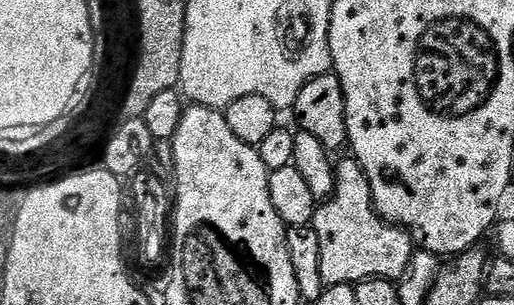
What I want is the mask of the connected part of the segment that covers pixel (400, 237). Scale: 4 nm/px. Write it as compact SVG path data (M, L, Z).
M346 155L343 161L339 160L335 164L334 193L315 208L312 224L316 235L320 235L320 275L323 286L355 286L358 282L367 281L373 277L397 283L410 270L410 261L416 252L414 240L406 230L399 225L390 224L374 210L372 187L368 183L368 175L364 175L360 163L353 155Z

